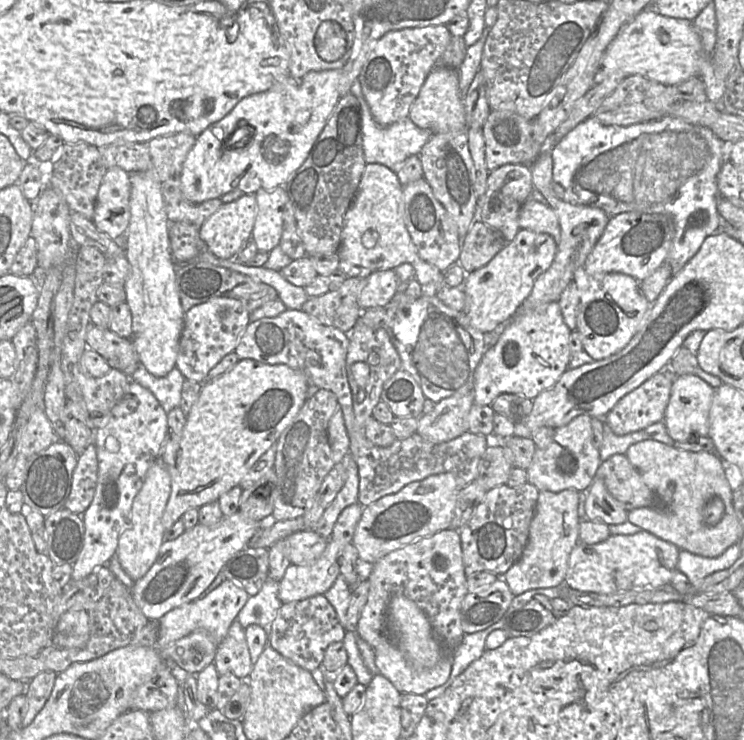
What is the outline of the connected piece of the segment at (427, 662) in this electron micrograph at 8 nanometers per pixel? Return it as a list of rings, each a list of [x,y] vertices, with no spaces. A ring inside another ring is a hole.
[[[395,597],[389,605],[388,623],[384,627],[386,637],[375,647],[376,665],[401,693],[426,694],[445,684],[452,669],[452,656],[434,635],[425,613],[412,600]]]

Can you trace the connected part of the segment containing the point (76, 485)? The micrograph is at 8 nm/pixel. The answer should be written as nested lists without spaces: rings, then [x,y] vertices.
[[[90,443],[78,455],[76,467],[72,475],[70,494],[65,508],[82,515],[91,504],[97,485],[98,460],[96,446]]]

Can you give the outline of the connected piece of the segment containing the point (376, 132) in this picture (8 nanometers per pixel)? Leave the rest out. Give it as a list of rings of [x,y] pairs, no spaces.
[[[357,80],[352,84],[351,92],[358,98],[361,105],[363,152],[366,163],[382,164],[393,172],[397,172],[405,160],[410,156],[418,155],[424,144],[433,136],[431,131],[417,127],[408,117],[388,126],[378,125],[372,118]]]

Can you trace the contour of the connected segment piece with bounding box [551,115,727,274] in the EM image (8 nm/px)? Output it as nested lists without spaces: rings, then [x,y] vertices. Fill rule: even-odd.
[[[671,115],[630,126],[606,126],[592,116],[555,144],[551,155],[553,182],[564,188],[565,202],[597,207],[611,217],[624,212],[671,216],[675,235],[666,263],[674,274],[696,255],[708,236],[720,231],[717,177],[727,160],[727,144],[709,128]]]

